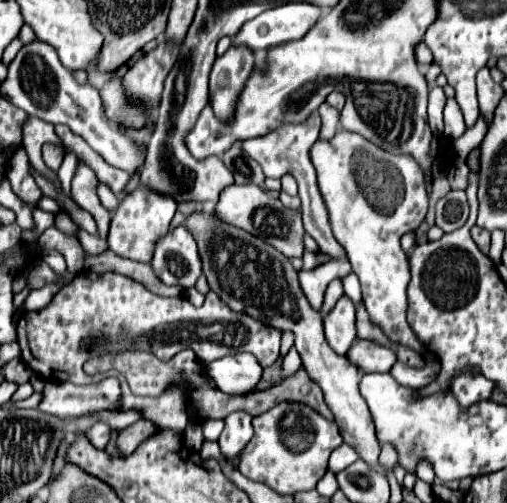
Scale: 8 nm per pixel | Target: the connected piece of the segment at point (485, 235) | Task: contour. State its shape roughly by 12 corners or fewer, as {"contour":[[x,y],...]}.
{"contour":[[477,225],[471,227],[471,237],[487,255],[491,233]]}

